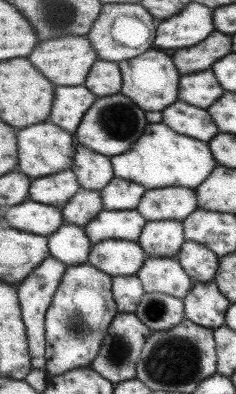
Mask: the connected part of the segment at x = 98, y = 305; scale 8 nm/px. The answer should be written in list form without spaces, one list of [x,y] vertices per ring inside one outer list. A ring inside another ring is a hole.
[[[85,263],[66,266],[44,313],[45,371],[59,375],[69,369],[87,368],[101,346],[107,326],[118,313],[110,286],[111,277]]]

